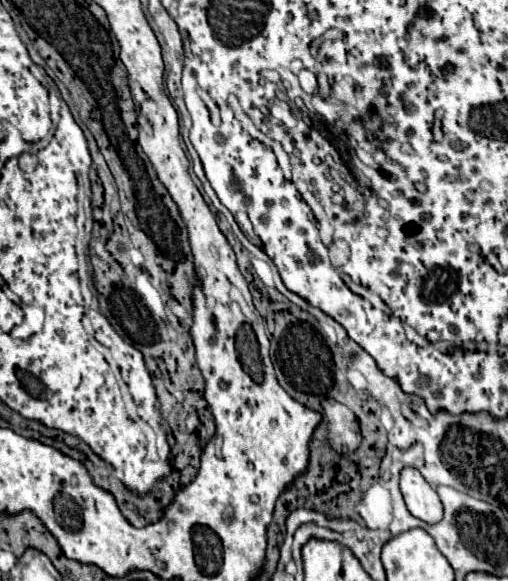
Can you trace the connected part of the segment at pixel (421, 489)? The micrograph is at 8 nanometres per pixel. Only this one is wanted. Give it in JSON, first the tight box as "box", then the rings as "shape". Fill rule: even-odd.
{"box":[400,467,442,525],"shape":[[[408,467],[400,473],[400,491],[404,495],[408,511],[428,525],[442,519],[442,503],[434,487],[430,487],[420,471]]]}

